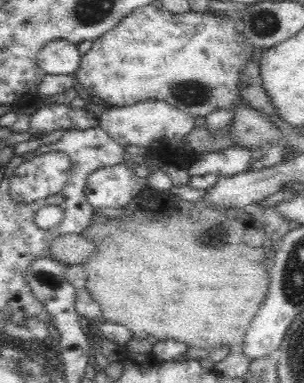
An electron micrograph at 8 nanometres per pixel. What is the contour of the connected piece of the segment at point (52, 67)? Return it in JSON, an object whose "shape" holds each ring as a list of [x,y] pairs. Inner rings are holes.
{"shape":[[[55,39],[38,52],[36,61],[45,74],[74,74],[79,68],[81,54],[71,41]]]}

